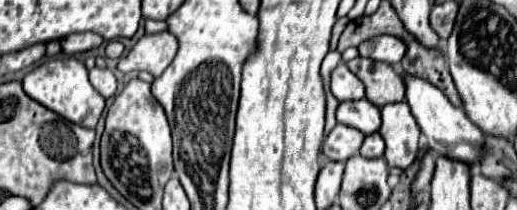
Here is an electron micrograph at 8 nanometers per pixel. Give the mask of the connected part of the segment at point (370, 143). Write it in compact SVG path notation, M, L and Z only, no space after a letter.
M373 132L373 134L365 136L363 146L361 146L359 152L361 152L361 156L365 156L365 158L379 158L379 156L383 156L383 152L385 152L385 142L383 142L381 134L379 134L379 132Z

